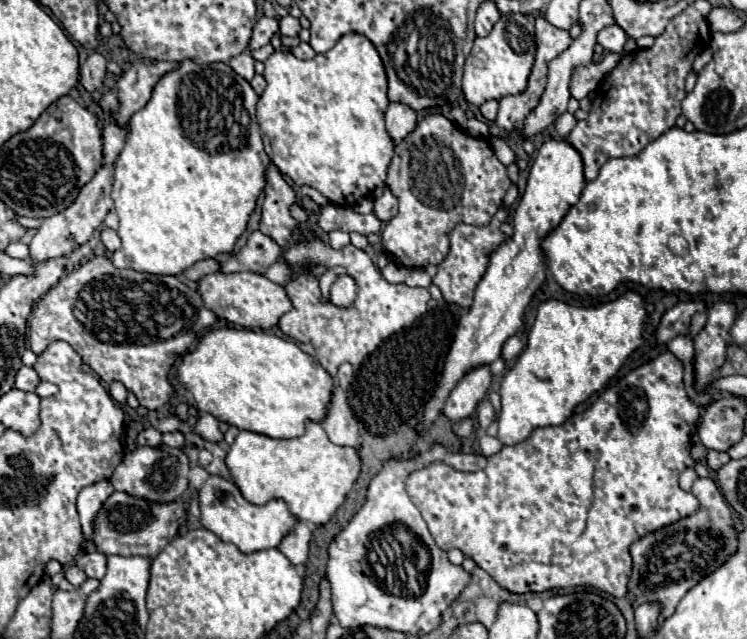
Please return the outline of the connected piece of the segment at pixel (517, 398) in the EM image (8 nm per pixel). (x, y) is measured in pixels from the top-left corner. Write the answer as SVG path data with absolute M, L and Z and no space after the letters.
M628 292L618 300L606 302L598 308L576 308L560 300L542 302L538 306L536 322L528 334L526 350L518 356L510 372L504 374L504 380L500 384L502 410L498 416L498 440L504 446L514 446L530 438L534 428L566 422L574 408L588 400L594 392L604 388L618 374L626 358L642 345L642 331L646 318L642 298L634 292Z

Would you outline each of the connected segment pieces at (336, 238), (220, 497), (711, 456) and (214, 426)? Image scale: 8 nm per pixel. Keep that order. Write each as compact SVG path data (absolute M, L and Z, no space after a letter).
M335 230L328 234L328 244L334 248L334 250L342 250L346 244L350 243L350 236L348 232L342 232L341 230Z
M210 476L198 492L200 510L202 510L202 526L214 532L220 540L232 542L244 554L254 554L268 548L278 548L282 538L290 534L290 528L298 522L284 500L270 500L266 506L254 506L246 502L234 484L234 480L226 480L220 476Z
M708 450L708 454L706 454L706 462L708 462L708 466L710 466L712 470L718 470L718 468L724 466L728 460L730 460L730 456L728 456L726 452L714 452L714 450Z
M202 414L198 418L198 424L196 424L196 434L200 434L202 438L210 440L210 442L220 442L224 440L222 432L218 430L218 420L212 416L212 414Z

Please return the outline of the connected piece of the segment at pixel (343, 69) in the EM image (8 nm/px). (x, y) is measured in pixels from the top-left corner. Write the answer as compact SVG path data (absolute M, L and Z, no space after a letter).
M346 34L340 42L312 60L298 60L290 52L278 50L264 62L266 90L258 100L256 112L264 150L278 166L282 176L288 176L296 186L312 186L322 192L332 204L354 206L360 198L386 184L386 172L394 156L394 142L384 128L386 72L372 42L362 34Z

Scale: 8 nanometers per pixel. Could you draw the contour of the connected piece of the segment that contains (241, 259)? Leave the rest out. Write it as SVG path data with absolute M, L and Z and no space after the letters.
M252 232L246 246L234 254L226 264L222 264L224 274L234 274L234 272L254 272L254 274L264 274L270 264L278 262L282 254L282 248L262 232Z

